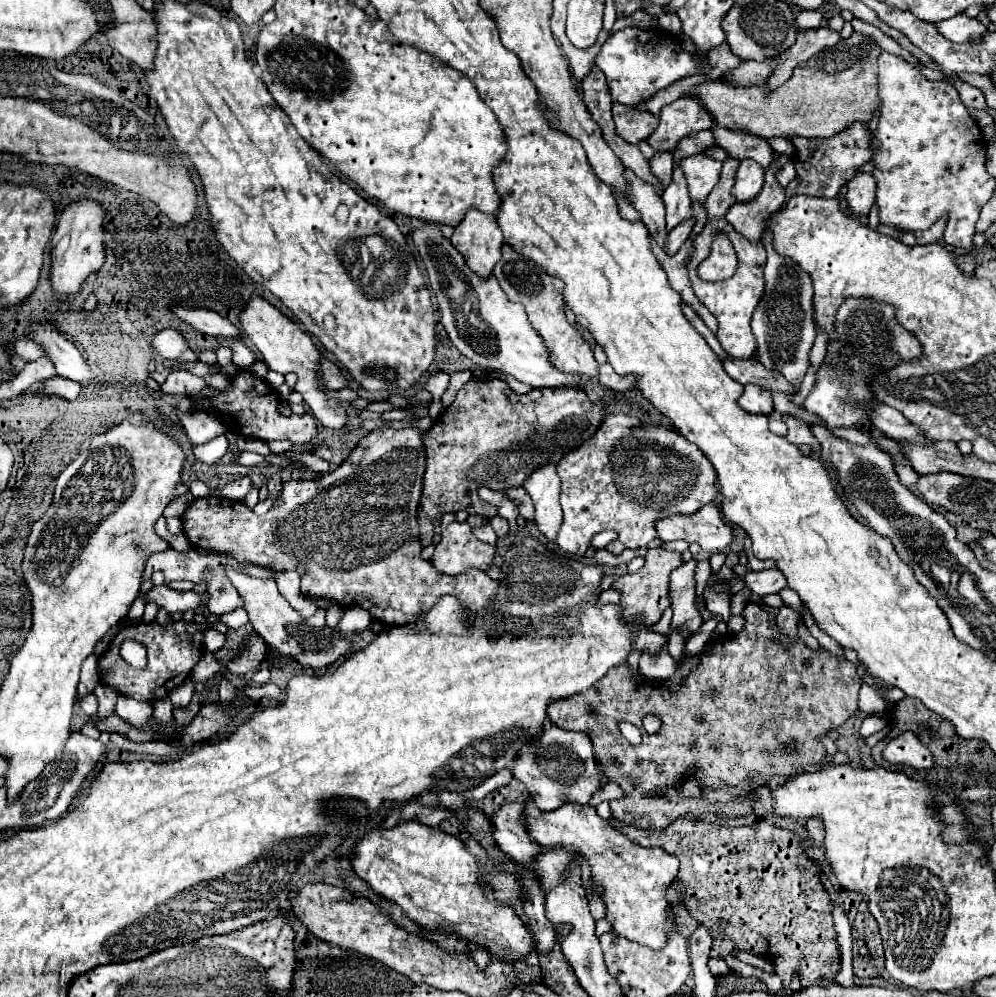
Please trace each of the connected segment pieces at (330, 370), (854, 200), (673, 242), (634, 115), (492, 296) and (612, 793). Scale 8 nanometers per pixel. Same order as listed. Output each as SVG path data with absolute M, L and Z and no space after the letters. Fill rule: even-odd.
M323 358L323 382L329 390L343 390L349 386L349 380L343 376L343 370L337 366L337 362L333 358Z
M859 172L847 184L847 202L857 216L867 216L875 202L875 178L871 172Z
M689 218L687 222L681 222L675 230L671 230L669 232L669 238L667 238L667 254L671 256L671 254L675 254L679 248L681 248L681 244L689 238L689 234L691 234L691 230L693 230L693 224L695 224L695 220L693 218Z
M613 104L613 120L615 120L615 134L619 134L629 144L647 140L659 126L659 118L653 116L651 112L641 112L637 108L619 104Z
M425 224L425 228L415 230L413 242L427 266L429 282L439 302L441 322L461 354L465 354L469 360L483 368L511 374L533 388L559 388L579 384L579 376L565 374L551 364L551 350L545 346L537 330L529 324L525 308L507 300L495 276L483 280L473 274L461 254L455 250L455 246L441 236L437 224Z
M605 782L589 800L589 806L597 806L601 802L611 802L615 798L623 798L621 794L621 788L617 784L611 784L611 782Z

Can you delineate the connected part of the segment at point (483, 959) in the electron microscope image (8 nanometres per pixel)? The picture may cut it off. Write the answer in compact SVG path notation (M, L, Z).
M476 947L474 952L471 951L471 953L473 960L475 960L475 963L481 970L484 970L487 967L487 962L493 960L493 956L491 956L490 952L481 947Z

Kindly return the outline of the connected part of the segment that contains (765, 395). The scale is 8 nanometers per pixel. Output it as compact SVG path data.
M747 384L745 386L745 392L741 394L739 404L741 404L743 410L753 412L753 414L757 414L757 412L771 414L771 410L773 410L771 392L763 386L757 386L757 384Z

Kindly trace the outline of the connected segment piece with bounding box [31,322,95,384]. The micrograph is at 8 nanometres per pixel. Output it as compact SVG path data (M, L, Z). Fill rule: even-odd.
M31 322L31 340L41 344L47 356L53 360L57 368L57 376L75 380L79 384L89 384L95 380L93 372L89 370L81 352L69 342L63 334L59 334L53 326Z

